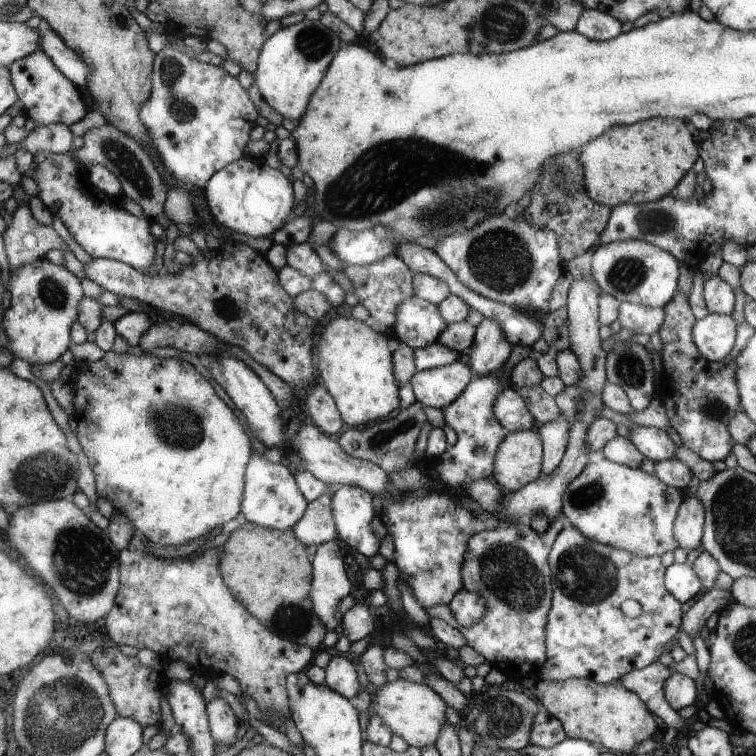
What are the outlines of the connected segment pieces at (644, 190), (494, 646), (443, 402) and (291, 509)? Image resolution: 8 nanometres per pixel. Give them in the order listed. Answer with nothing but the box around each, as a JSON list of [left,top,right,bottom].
[[579,118,698,209],[425,511,569,682],[409,359,473,409],[242,453,308,531]]

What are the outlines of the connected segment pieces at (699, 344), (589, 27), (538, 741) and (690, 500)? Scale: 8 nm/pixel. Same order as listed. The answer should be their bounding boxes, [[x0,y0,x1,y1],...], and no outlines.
[[692,313,737,361],[575,9,622,41],[531,706,566,749],[676,493,705,550]]

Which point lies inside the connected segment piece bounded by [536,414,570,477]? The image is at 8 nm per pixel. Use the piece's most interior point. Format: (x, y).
(555, 435)

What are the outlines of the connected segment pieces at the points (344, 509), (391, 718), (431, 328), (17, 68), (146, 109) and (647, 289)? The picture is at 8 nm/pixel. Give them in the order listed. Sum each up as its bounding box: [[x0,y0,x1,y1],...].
[[331,485,381,558],[370,678,447,746],[393,296,447,349],[8,50,90,126],[141,45,258,189],[591,240,680,308]]

